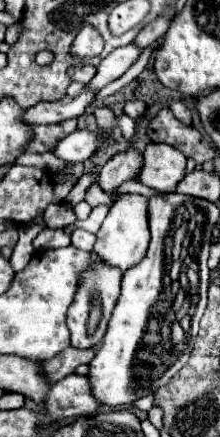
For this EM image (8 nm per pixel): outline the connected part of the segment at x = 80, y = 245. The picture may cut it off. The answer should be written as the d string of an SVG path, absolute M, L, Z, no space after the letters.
M74 229L72 231L72 243L76 249L82 249L82 251L90 251L94 247L94 241L96 237L84 229Z

